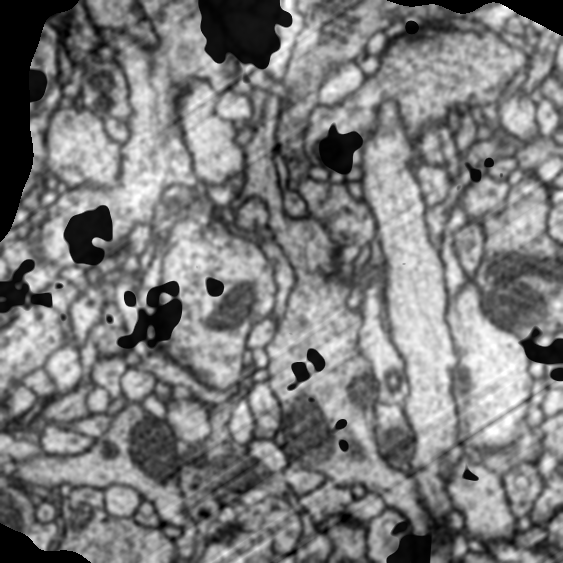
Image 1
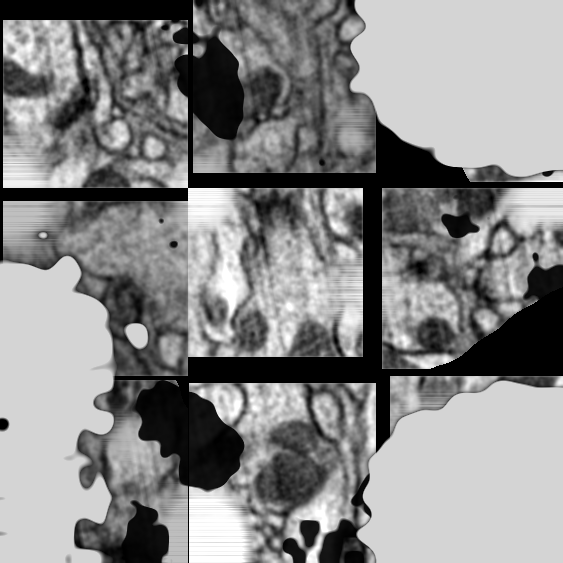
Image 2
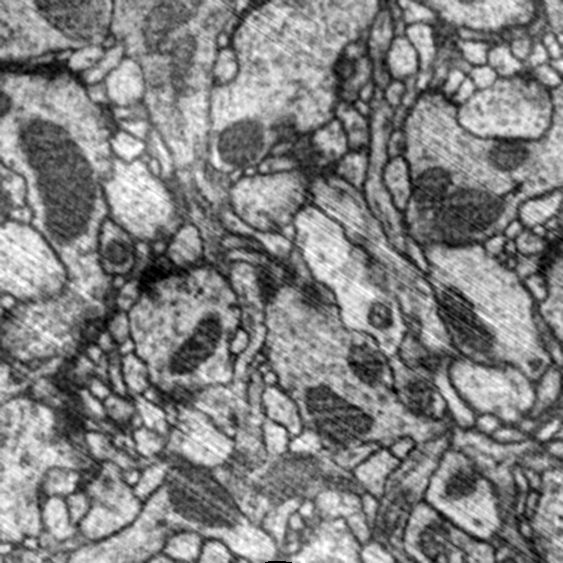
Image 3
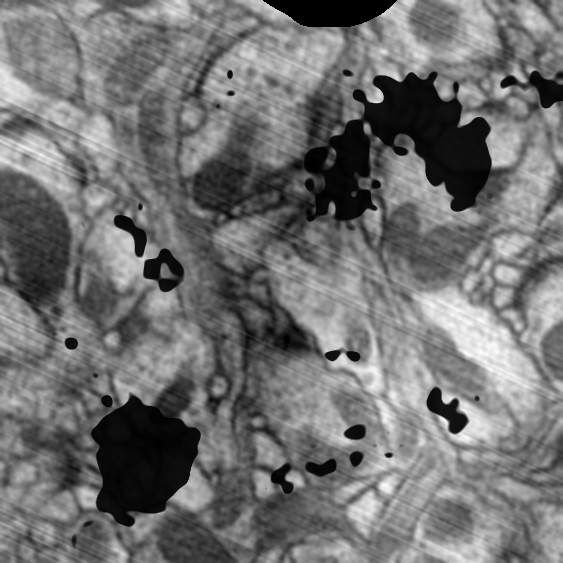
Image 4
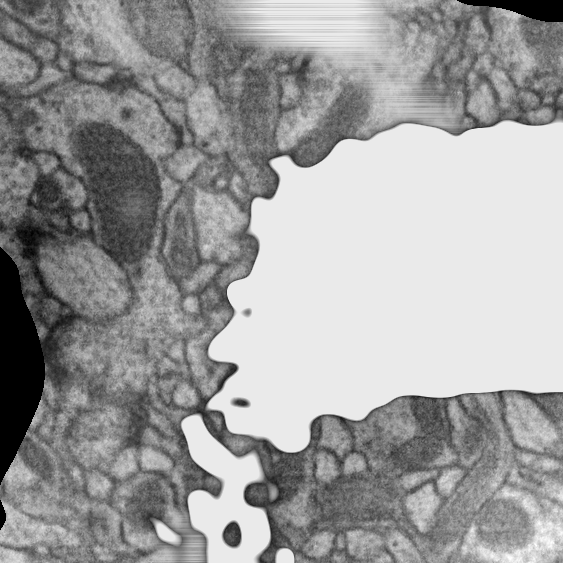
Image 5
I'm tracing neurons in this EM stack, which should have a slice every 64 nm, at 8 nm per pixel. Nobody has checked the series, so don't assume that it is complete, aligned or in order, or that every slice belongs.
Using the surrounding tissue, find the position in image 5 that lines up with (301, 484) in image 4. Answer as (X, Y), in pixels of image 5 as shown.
(361, 469)

